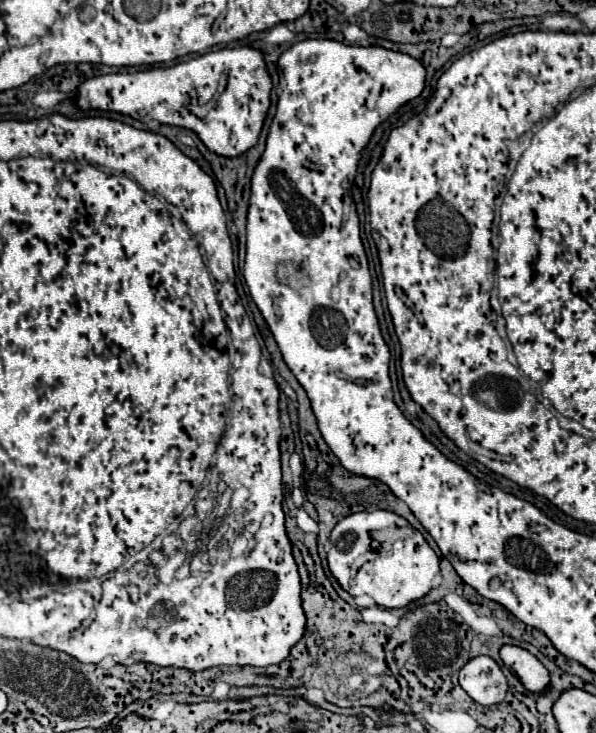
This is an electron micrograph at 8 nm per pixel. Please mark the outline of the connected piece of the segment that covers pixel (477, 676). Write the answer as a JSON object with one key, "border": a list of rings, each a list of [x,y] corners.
{"border":[[[479,655],[463,665],[459,685],[479,705],[501,703],[507,693],[507,679],[501,667],[487,655]]]}

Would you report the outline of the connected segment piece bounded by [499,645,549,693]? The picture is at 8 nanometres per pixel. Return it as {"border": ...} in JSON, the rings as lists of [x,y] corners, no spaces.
{"border":[[[501,645],[499,655],[503,665],[509,671],[517,673],[517,677],[529,691],[533,693],[545,691],[545,687],[549,685],[549,671],[535,655],[531,655],[527,649],[517,645]]]}

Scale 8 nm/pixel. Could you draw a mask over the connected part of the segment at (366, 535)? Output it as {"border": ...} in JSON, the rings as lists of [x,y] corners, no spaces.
{"border":[[[391,511],[351,513],[331,531],[327,563],[339,585],[357,595],[371,595],[377,605],[399,609],[429,593],[433,577],[439,573],[439,557],[425,537],[407,519]]]}

